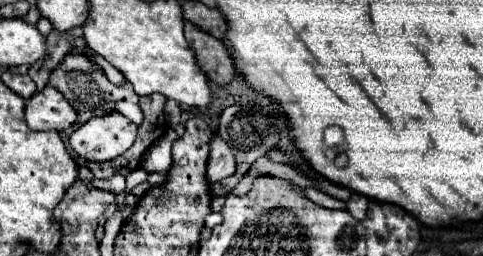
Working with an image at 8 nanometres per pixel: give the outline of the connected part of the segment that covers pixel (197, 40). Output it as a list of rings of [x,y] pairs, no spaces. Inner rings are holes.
[[[184,26],[184,36],[208,80],[226,88],[232,82],[234,66],[222,40],[210,38],[208,34],[202,34],[202,30],[194,30],[194,26]]]

